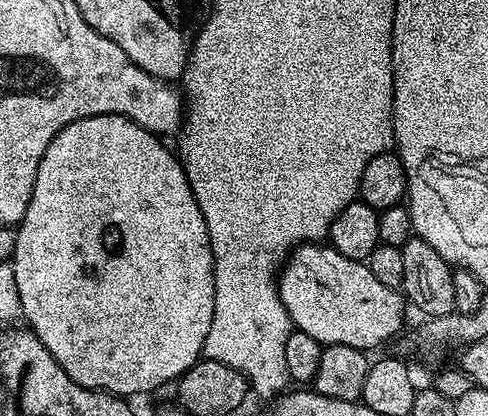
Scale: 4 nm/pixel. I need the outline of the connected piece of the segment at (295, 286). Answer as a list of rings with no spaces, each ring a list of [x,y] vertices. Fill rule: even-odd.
[[[328,243],[301,245],[285,260],[278,274],[280,302],[286,307],[288,317],[299,332],[310,335],[325,345],[345,345],[371,351],[375,345],[388,341],[404,325],[406,301],[397,290],[386,287],[374,279],[370,267],[363,261],[346,259]]]

